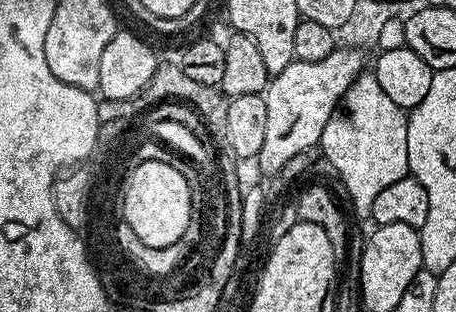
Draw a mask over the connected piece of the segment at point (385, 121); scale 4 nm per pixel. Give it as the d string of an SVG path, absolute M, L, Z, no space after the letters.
M362 72L349 85L340 109L331 116L331 120L327 120L319 150L323 158L333 165L338 180L345 185L355 213L372 215L379 192L409 174L408 123L406 111L401 110L395 100L390 100L387 92L383 92L377 75L373 72Z

